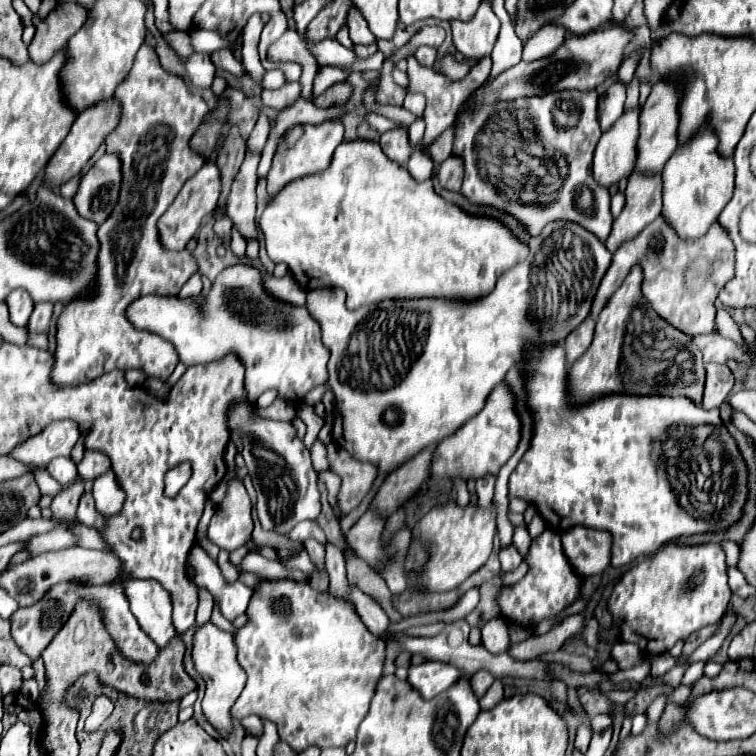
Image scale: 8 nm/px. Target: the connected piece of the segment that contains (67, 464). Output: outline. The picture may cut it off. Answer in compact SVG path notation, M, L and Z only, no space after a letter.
M57 457L49 463L49 473L63 483L63 487L67 487L67 483L73 481L73 477L77 475L77 465L71 457Z

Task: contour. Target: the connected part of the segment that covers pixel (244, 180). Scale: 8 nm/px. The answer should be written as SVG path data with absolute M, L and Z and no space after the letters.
M259 153L245 155L245 161L233 181L225 215L233 219L245 239L257 237L255 229L255 185L257 185Z

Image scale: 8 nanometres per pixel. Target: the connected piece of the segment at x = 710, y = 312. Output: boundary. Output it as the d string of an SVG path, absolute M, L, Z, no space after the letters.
M663 217L655 219L651 225L647 225L647 229L643 229L643 233L639 233L639 237L627 241L627 245L621 245L621 249L618 249L613 255L611 265L601 279L601 285L599 285L597 295L593 299L591 313L589 313L591 319L597 319L599 311L607 303L607 299L615 293L617 285L627 277L635 263L641 263L643 273L645 273L643 297L651 303L651 307L667 323L671 323L675 329L683 331L689 337L711 333L715 329L715 299L717 299L717 293L725 285L725 281L729 281L735 273L735 249L731 245L731 239L727 237L727 233L719 227L719 223L713 223L711 229L701 239L695 239L695 269L693 269L693 241L683 241L683 239L675 237L675 233L671 233L671 229L667 229L667 223L663 221Z

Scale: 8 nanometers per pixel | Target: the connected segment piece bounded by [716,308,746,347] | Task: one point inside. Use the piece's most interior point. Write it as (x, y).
(724, 324)

